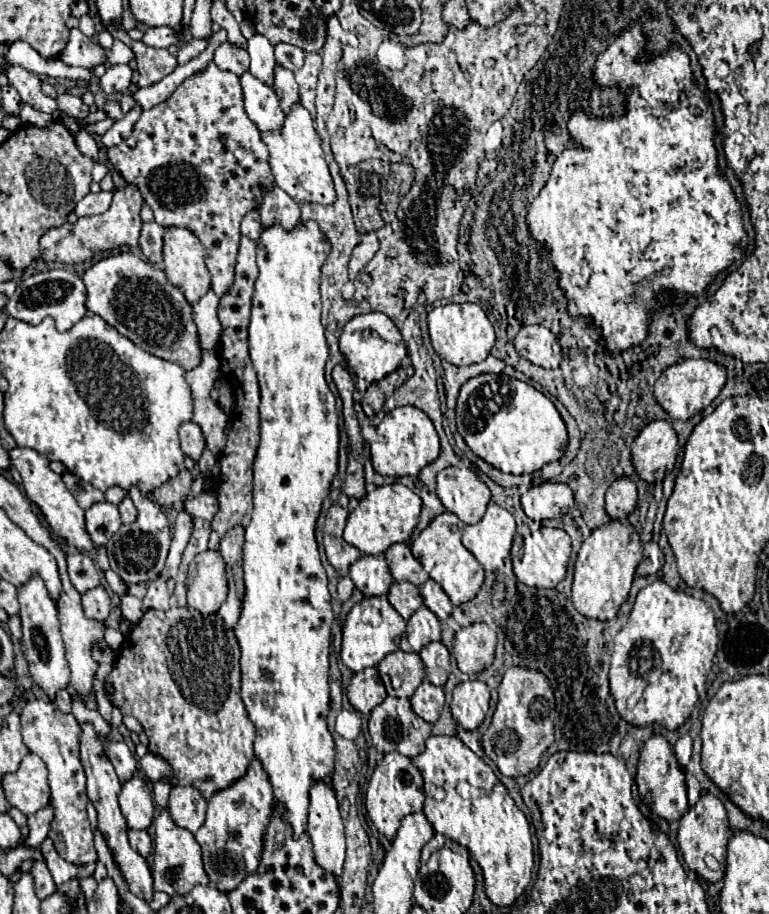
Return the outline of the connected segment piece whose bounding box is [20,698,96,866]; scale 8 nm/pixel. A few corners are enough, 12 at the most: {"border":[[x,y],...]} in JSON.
{"border":[[52,700],[24,702],[22,740],[48,768],[48,838],[96,862],[80,726]]}

